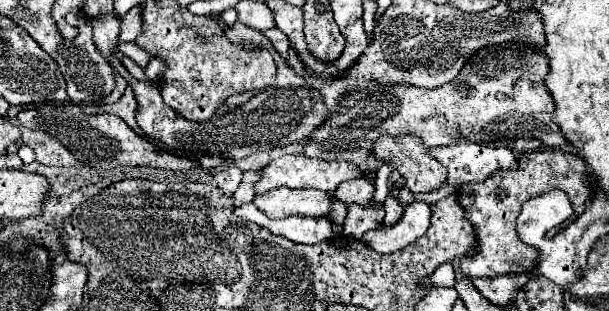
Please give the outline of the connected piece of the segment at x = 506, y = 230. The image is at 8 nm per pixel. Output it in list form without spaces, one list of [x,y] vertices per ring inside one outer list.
[[[543,150],[543,152],[527,152],[517,158],[517,168],[497,170],[483,182],[467,182],[457,188],[457,200],[465,210],[465,218],[473,224],[477,234],[475,254],[465,256],[461,260],[461,272],[469,278],[473,276],[501,276],[501,274],[529,274],[539,264],[537,248],[525,244],[517,234],[517,216],[521,206],[533,198],[557,186],[569,192],[573,198],[573,220],[583,214],[585,198],[591,192],[591,180],[587,172],[587,162],[565,150]]]

